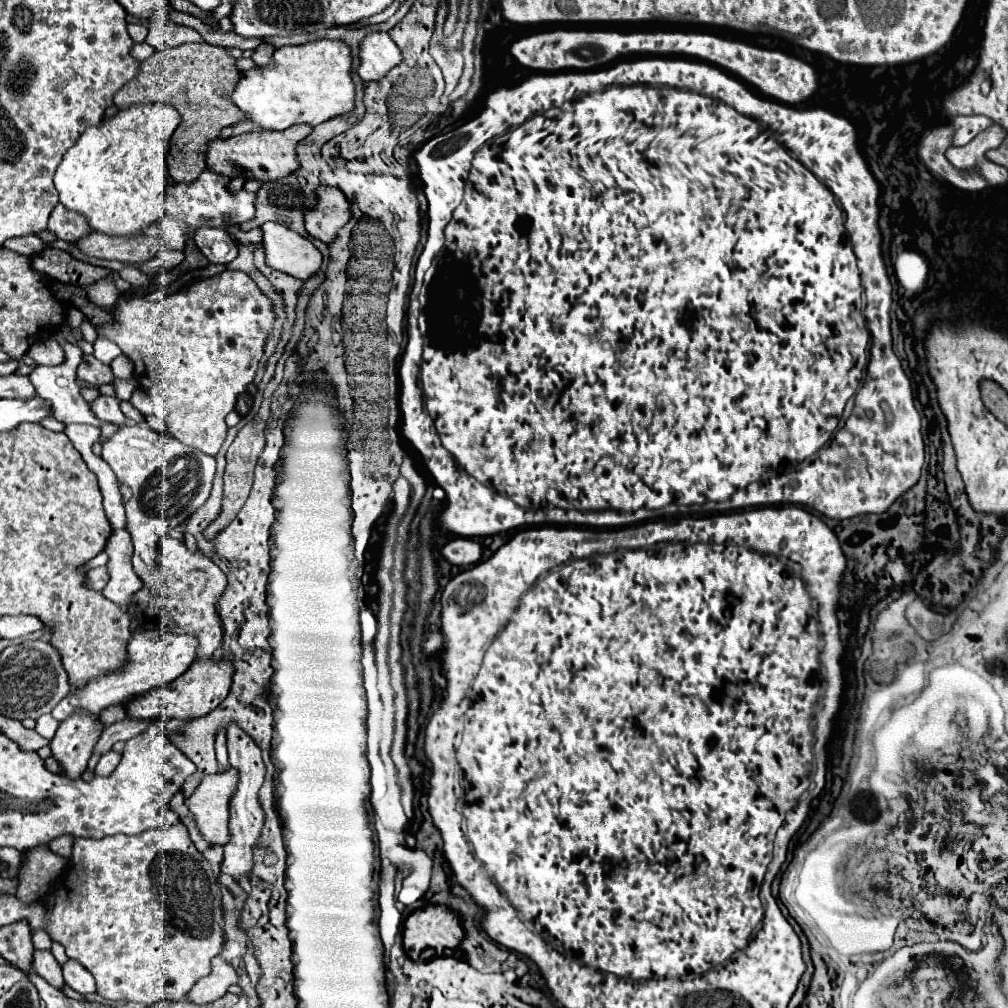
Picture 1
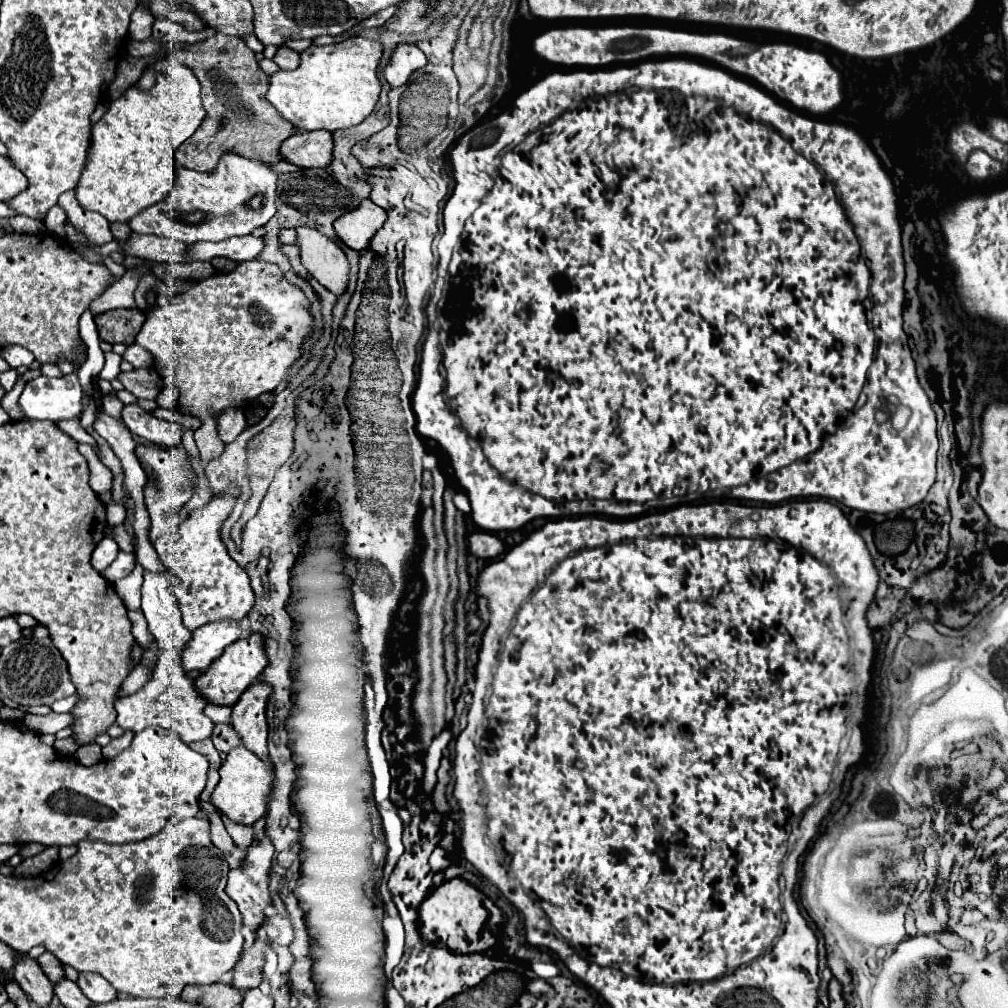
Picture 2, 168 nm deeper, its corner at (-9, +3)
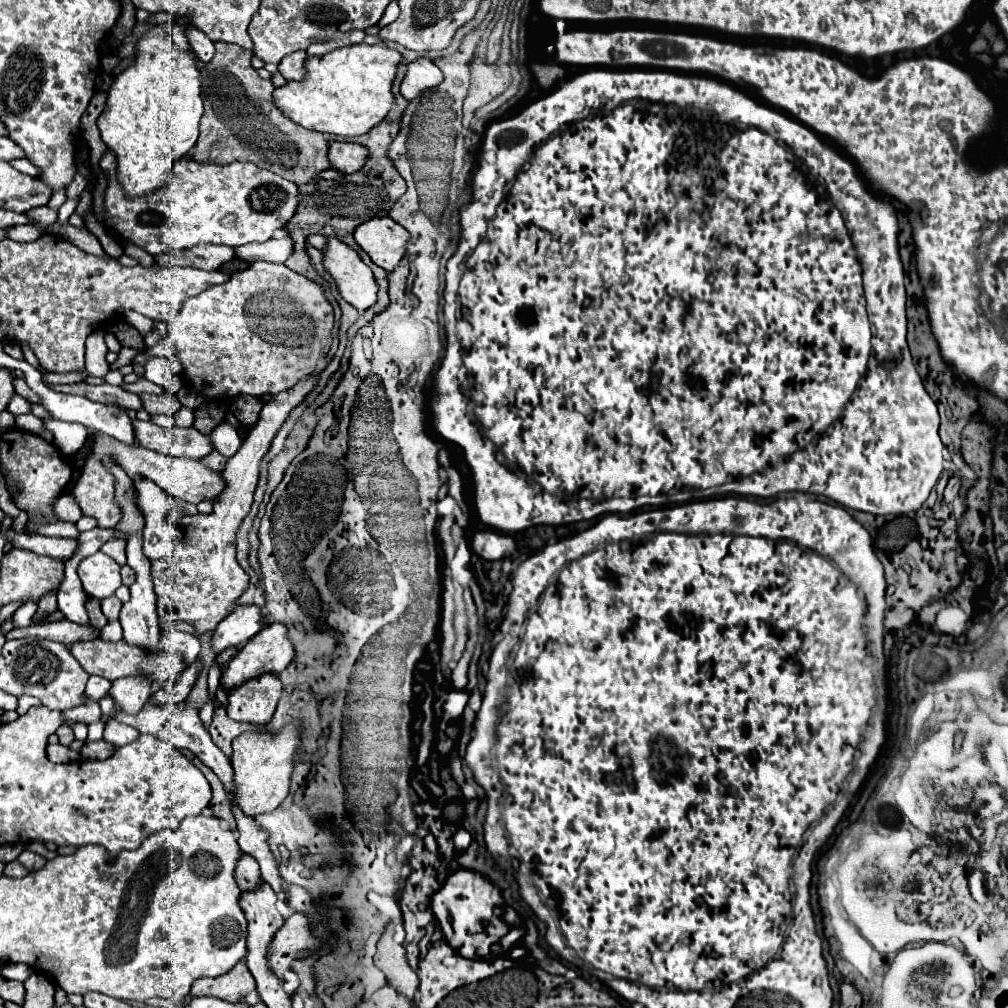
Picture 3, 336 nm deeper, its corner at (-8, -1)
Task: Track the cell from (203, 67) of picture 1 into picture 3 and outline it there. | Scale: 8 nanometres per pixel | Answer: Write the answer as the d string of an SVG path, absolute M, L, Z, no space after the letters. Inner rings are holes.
M215 42L213 60L201 70L205 114L201 118L201 136L191 152L191 160L199 164L231 164L237 160L253 162L295 184L305 184L313 180L319 170L329 168L329 142L323 134L287 120L287 116L273 106L273 84L255 72L251 56L253 52L241 46Z

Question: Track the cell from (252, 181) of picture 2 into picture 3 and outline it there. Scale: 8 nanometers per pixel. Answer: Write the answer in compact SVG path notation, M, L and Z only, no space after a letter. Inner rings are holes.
M107 152L99 164L109 174L109 188L105 192L107 226L153 256L169 250L185 250L195 244L241 246L249 242L265 242L275 230L291 220L299 204L295 182L257 168L251 162L217 166L179 158L171 166L171 180L165 188L135 200L127 200L115 180L113 152Z

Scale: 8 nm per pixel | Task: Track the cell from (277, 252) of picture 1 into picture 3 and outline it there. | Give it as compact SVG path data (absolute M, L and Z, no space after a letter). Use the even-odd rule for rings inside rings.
M327 238L323 266L337 284L339 294L359 312L377 302L377 282L357 252L337 238Z

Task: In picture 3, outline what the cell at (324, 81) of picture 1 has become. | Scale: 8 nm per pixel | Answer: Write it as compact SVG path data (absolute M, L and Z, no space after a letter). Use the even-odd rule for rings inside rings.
M353 44L325 56L307 56L305 78L275 88L273 100L287 118L303 128L335 136L361 136L391 110L391 82L399 60L401 54L385 44Z

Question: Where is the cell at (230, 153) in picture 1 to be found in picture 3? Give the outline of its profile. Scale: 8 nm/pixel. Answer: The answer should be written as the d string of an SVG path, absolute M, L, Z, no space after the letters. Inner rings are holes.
M329 142L327 160L331 160L331 168L341 174L357 172L363 166L365 156L367 156L367 148L363 148L359 144Z

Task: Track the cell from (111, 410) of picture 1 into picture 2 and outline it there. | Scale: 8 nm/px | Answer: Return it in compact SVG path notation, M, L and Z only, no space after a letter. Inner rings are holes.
M124 406L122 420L126 428L144 438L146 442L160 444L164 448L180 448L182 446L182 430L176 422L162 420L142 410L140 406Z

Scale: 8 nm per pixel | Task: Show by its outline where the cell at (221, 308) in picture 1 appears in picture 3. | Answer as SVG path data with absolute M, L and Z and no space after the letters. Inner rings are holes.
M253 262L245 270L233 274L231 280L185 300L179 316L169 324L167 338L175 344L183 376L193 384L195 392L205 398L233 398L239 394L259 398L289 390L303 376L313 374L317 360L325 358L331 348L331 330L333 308L319 284L289 270L285 264Z

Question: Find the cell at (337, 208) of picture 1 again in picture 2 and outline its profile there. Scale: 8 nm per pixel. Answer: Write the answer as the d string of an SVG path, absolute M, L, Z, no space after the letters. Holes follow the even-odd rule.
M364 200L358 210L340 216L340 220L334 224L334 230L352 250L368 252L374 232L384 226L386 218L388 214L384 208L376 206L372 200Z

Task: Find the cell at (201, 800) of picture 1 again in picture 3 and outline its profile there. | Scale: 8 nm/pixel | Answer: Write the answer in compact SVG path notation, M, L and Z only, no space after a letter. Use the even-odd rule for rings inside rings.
M295 724L283 728L281 734L241 734L233 740L233 776L235 776L235 792L227 792L229 800L239 806L247 816L255 818L257 814L273 812L289 794L289 778L291 778L291 758L295 748L299 746L299 732Z

